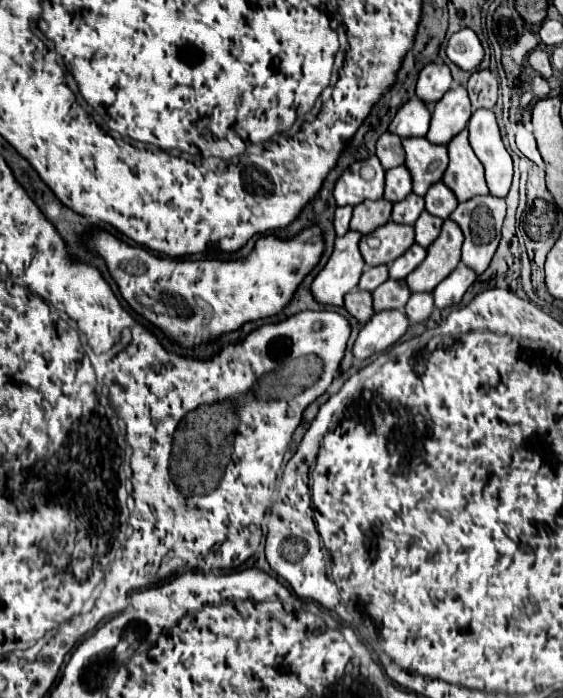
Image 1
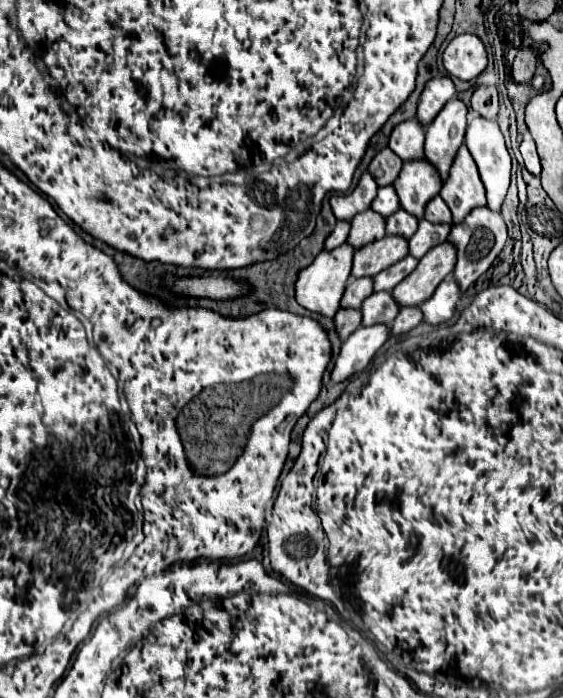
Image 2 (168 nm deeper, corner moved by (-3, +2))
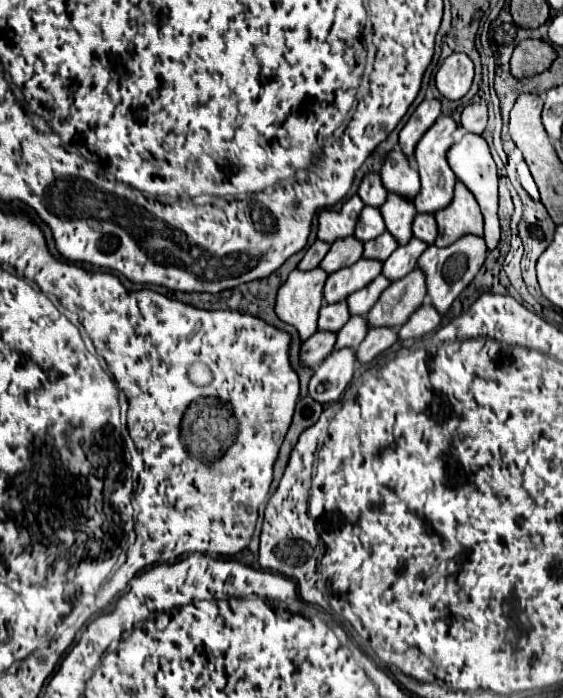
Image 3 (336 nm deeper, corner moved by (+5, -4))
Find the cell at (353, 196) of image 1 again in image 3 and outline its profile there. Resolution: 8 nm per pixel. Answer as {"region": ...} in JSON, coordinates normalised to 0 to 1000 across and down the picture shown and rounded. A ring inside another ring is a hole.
{"region":[[[636,279],[622,282],[604,302],[583,299],[568,305],[568,325],[565,325],[565,342],[575,348],[593,348],[600,342],[622,340],[629,334],[632,317],[639,311],[647,291]]]}

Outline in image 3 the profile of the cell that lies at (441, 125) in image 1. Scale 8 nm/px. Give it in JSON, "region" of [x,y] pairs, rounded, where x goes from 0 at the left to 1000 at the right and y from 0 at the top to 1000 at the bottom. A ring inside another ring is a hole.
{"region":[[[785,165],[778,168],[778,173],[753,191],[753,196],[746,199],[742,211],[739,211],[739,219],[735,219],[735,228],[739,228],[739,239],[742,239],[742,248],[746,248],[746,262],[750,262],[750,271],[746,271],[746,279],[735,285],[735,297],[742,305],[764,305],[771,308],[774,302],[782,302],[785,297],[796,297],[799,288],[803,288],[803,279],[806,279],[806,265],[810,265],[810,251],[799,245],[796,234],[792,234],[792,219],[796,213],[803,211],[806,199],[803,199],[803,191],[810,188],[810,173],[796,165]]]}

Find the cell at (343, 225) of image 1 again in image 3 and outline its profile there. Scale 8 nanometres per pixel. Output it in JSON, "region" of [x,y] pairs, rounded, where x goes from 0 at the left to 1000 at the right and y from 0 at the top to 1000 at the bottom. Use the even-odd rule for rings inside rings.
{"region":[[[558,345],[547,357],[544,357],[544,362],[540,362],[540,368],[533,371],[533,377],[529,377],[529,385],[536,385],[536,388],[551,388],[551,385],[561,385],[565,383],[565,377],[572,374],[572,368],[579,365],[579,360],[586,357],[586,351],[583,348],[572,348],[572,345]]]}

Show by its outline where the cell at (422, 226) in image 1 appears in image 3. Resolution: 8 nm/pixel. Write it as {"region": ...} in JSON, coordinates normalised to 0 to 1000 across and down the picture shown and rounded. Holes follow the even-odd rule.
{"region":[[[732,342],[725,351],[718,354],[707,354],[686,374],[682,374],[682,383],[679,383],[679,394],[689,400],[689,403],[707,403],[714,397],[721,397],[728,388],[739,385],[739,371],[750,365],[750,360],[757,357],[760,351],[750,348],[746,342]]]}

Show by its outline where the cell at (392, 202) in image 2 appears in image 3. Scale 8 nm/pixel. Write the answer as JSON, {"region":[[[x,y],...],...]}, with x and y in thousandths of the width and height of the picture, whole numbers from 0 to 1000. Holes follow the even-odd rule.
{"region":[[[647,297],[643,308],[632,319],[632,331],[629,340],[639,342],[643,348],[668,342],[671,337],[682,334],[682,317],[675,311],[675,302],[668,297]]]}

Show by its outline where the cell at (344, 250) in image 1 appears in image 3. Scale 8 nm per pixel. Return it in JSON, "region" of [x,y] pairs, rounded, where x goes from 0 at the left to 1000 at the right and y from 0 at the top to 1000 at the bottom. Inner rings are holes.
{"region":[[[565,383],[554,388],[522,385],[508,405],[494,414],[487,446],[497,460],[519,466],[529,474],[533,489],[544,489],[561,477],[579,397],[579,388]]]}

